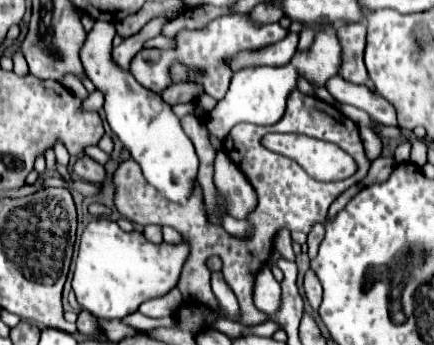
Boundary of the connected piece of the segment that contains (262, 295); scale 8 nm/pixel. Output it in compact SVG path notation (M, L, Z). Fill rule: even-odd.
M269 265L261 269L255 281L255 291L253 291L253 303L259 311L263 313L273 313L279 309L279 297L281 297L281 285L275 281L271 275Z

